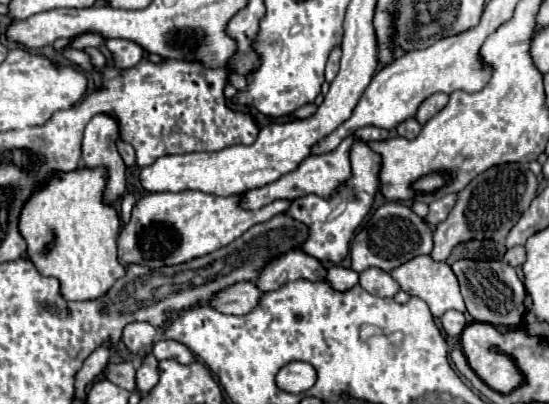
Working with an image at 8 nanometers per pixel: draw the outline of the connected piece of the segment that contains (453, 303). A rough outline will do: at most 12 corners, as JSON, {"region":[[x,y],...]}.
{"region":[[430,255],[390,275],[402,291],[424,299],[434,317],[466,313],[450,265]]}

